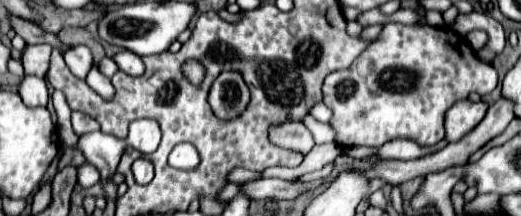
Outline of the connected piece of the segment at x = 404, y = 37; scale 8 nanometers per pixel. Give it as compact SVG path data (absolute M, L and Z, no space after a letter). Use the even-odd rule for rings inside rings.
M400 22L384 24L376 42L360 54L350 68L332 72L322 86L322 102L332 110L330 126L336 132L336 144L342 148L368 146L378 148L390 140L406 138L420 146L434 146L444 138L444 114L458 100L468 98L470 92L488 94L496 88L498 74L492 64L482 64L466 40L452 30L434 26L406 26Z

